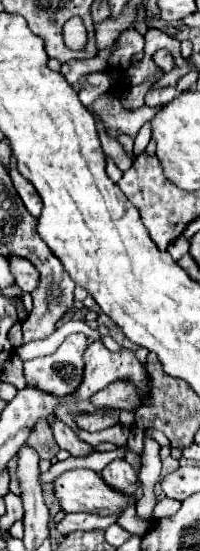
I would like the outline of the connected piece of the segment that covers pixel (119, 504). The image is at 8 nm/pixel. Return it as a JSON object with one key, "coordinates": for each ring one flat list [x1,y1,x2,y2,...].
{"coordinates":[[69,470,55,480,55,494,63,512,87,512,87,514,123,514,129,504,135,502,131,494,119,494,111,490,103,478,93,470]]}

